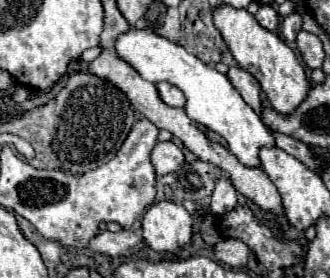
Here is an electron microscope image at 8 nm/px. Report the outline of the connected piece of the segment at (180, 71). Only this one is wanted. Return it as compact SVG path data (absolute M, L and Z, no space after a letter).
M129 28L129 32L123 32L115 38L115 52L121 60L131 64L141 78L145 78L145 72L147 72L147 80L153 84L165 80L181 88L187 98L187 106L185 106L187 116L193 122L199 122L211 128L213 132L217 132L219 136L223 136L229 144L231 154L235 154L243 166L259 168L261 166L259 150L275 146L273 134L261 122L259 114L239 96L239 92L229 82L229 78L217 72L215 68L207 66L205 62L201 62L183 46L159 36L151 28L141 28L141 30Z

